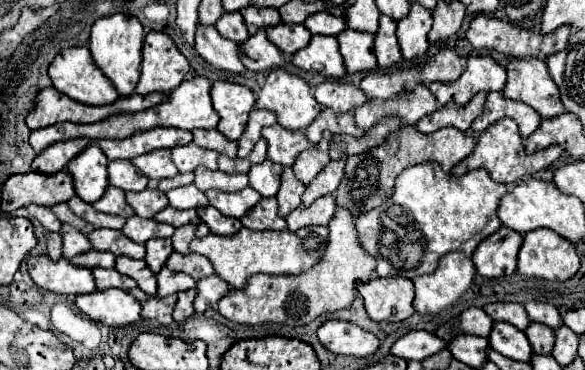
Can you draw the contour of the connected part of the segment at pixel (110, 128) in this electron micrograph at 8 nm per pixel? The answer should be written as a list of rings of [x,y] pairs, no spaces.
[[[195,77],[191,81],[183,81],[177,89],[171,91],[169,101],[141,111],[141,113],[131,113],[131,115],[119,115],[119,117],[111,117],[109,121],[99,121],[97,125],[73,125],[73,123],[61,123],[61,125],[51,125],[45,129],[37,129],[31,131],[31,147],[35,153],[41,153],[43,149],[47,149],[53,143],[59,141],[69,141],[69,139],[77,139],[77,137],[87,137],[91,141],[99,141],[99,139],[125,139],[131,137],[133,133],[139,131],[149,131],[155,127],[175,127],[175,129],[185,129],[185,131],[193,131],[193,129],[215,129],[219,123],[219,115],[211,105],[211,81],[205,77]]]

